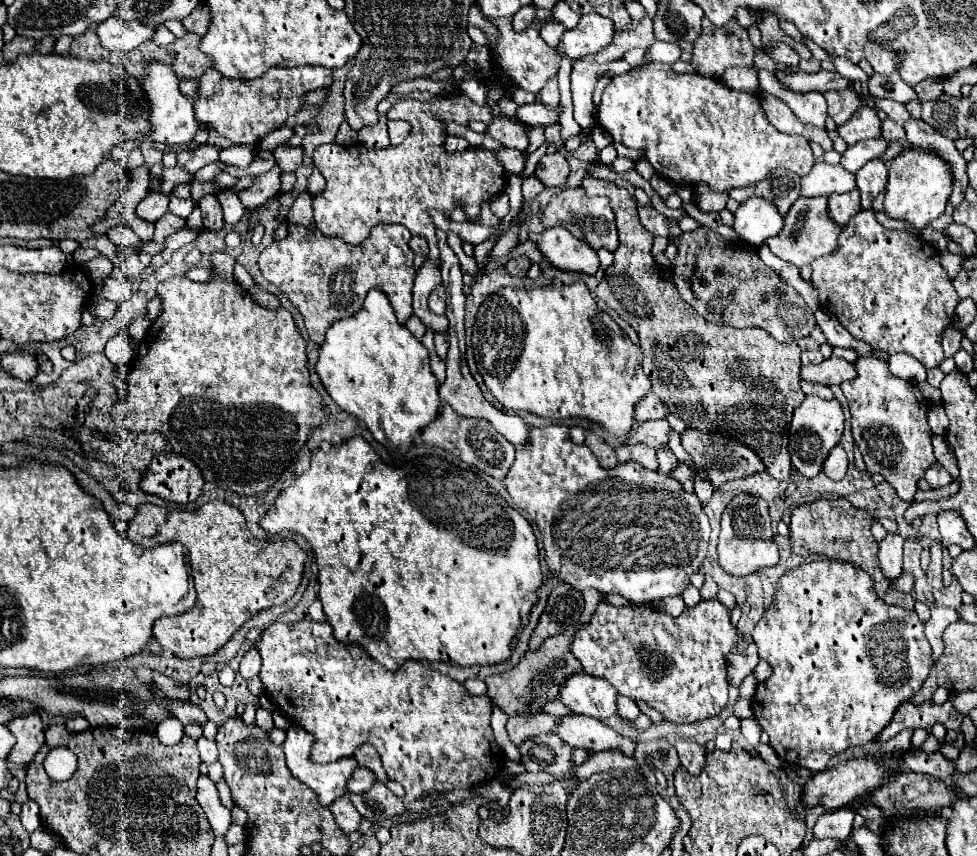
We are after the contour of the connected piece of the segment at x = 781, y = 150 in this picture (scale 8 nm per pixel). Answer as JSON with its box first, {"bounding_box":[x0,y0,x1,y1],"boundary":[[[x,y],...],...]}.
{"bounding_box":[598,62,814,192],"boundary":[[[662,62],[632,68],[628,74],[614,76],[602,94],[598,124],[614,142],[634,150],[644,148],[646,160],[670,182],[706,184],[712,192],[730,192],[732,188],[756,184],[776,168],[786,168],[798,176],[806,176],[814,166],[810,142],[802,136],[790,136],[776,130],[766,118],[758,92],[730,90],[720,80],[700,74],[676,74]]]}

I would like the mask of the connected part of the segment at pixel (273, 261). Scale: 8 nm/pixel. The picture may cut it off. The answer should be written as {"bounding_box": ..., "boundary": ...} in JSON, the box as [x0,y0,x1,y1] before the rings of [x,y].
{"bounding_box":[258,224,416,346],"boundary":[[[288,224],[288,236],[272,242],[260,254],[258,266],[264,278],[276,284],[302,312],[310,340],[322,346],[328,326],[340,318],[354,316],[372,288],[386,292],[400,324],[412,316],[416,268],[414,252],[408,245],[411,238],[412,234],[402,224],[378,224],[362,246],[352,246],[340,238],[322,236],[316,228]]]}

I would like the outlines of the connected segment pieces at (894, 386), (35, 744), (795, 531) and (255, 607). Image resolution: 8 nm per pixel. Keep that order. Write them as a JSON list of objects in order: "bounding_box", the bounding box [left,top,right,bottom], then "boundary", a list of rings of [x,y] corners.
[{"bounding_box":[842,356,936,502],"boundary":[[[876,356],[858,358],[854,362],[858,376],[842,384],[842,390],[850,404],[852,436],[868,466],[870,474],[882,474],[890,482],[902,500],[912,502],[918,490],[918,478],[926,472],[926,466],[936,462],[932,452],[932,430],[928,426],[927,413],[930,403],[914,382],[902,380],[888,370],[888,362]]]},{"bounding_box":[6,714,44,766],"boundary":[[[28,714],[28,716],[14,718],[8,724],[8,730],[12,730],[12,734],[16,736],[16,746],[12,748],[12,754],[8,754],[6,760],[26,766],[44,744],[44,728],[40,716]]]},{"bounding_box":[790,498,890,600],"boundary":[[[836,498],[836,500],[816,500],[816,502],[806,502],[794,508],[792,512],[792,522],[790,522],[790,546],[792,552],[800,556],[812,556],[812,554],[824,554],[826,558],[832,560],[844,560],[854,566],[860,566],[860,570],[868,572],[876,596],[882,600],[886,590],[890,588],[890,580],[882,574],[880,562],[878,562],[878,542],[872,538],[870,526],[876,518],[860,508],[854,508],[846,498]]]},{"bounding_box":[126,500,306,658],"boundary":[[[222,500],[208,502],[192,512],[142,504],[128,524],[126,538],[144,548],[178,540],[188,548],[198,592],[196,606],[182,616],[160,618],[154,624],[154,638],[178,658],[212,656],[254,614],[288,602],[300,586],[306,562],[306,552],[292,540],[256,540],[246,528],[242,512]]]}]

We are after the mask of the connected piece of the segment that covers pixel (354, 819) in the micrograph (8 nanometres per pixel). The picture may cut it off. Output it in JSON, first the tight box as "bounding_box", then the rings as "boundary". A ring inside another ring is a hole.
{"bounding_box":[328,794,362,834],"boundary":[[[344,794],[336,802],[332,802],[328,806],[328,810],[332,812],[332,816],[334,816],[334,820],[336,820],[336,824],[340,826],[342,832],[346,832],[346,834],[356,832],[356,828],[358,828],[358,824],[360,824],[362,818],[360,818],[360,814],[356,814],[356,808],[352,806],[348,794]]]}

